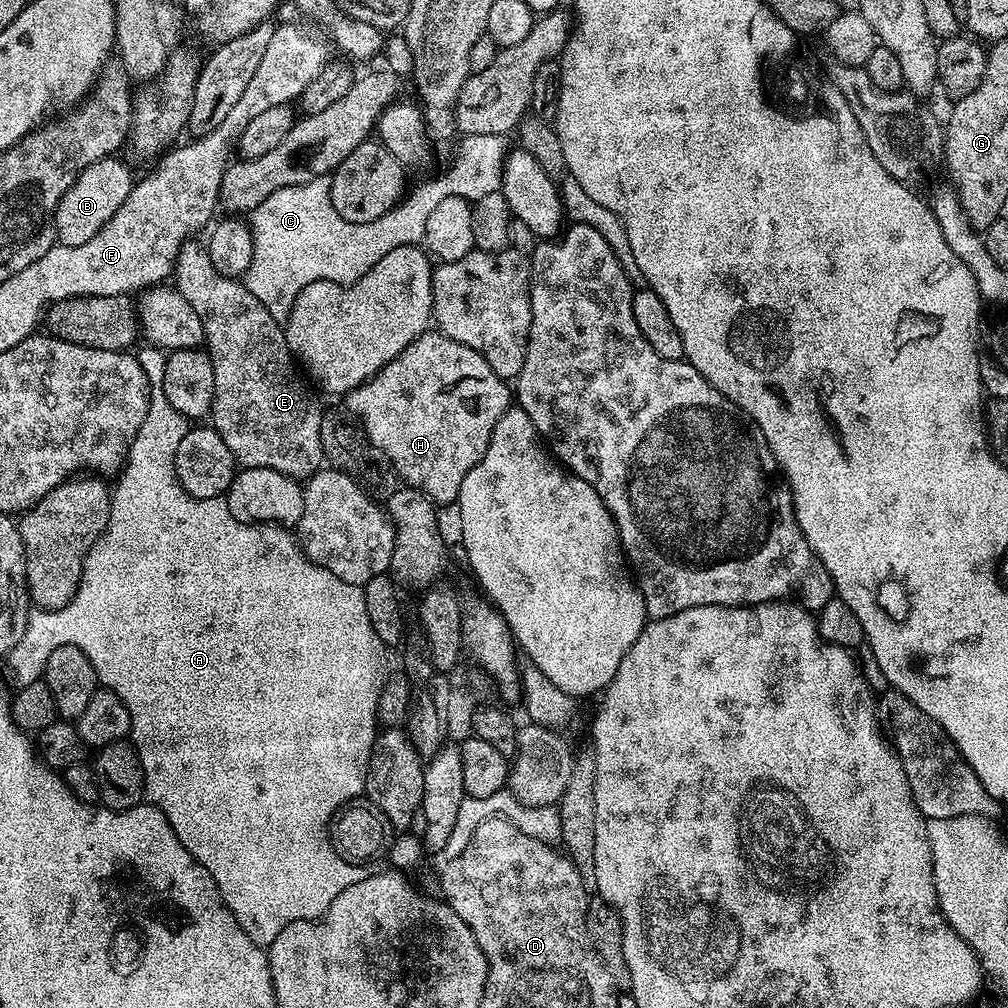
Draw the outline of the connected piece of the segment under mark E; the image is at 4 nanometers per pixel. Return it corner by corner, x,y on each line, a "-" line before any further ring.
191,238
181,246
174,271
174,287
194,306
194,314
202,318
206,348
214,366
214,402
210,413
211,427
230,446
237,465
246,468
269,468
278,470
301,482
315,475
325,463
322,446
322,418
325,409
320,408
316,396
300,381
297,361
294,359
284,337
281,321
276,320
250,294
239,279
223,276
210,262
210,254
199,239

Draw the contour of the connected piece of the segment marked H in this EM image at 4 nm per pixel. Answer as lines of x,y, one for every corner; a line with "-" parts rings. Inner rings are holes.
429,330
410,342
398,358
378,370
365,384
347,393
347,400
347,411
364,429
368,441
387,456
395,475
407,487
424,493
433,504
443,506
459,501
462,478
466,478
482,454
486,454
494,426
498,426
498,420
508,411
514,396
482,354
470,350
470,346
462,346
462,342
454,342
439,330

